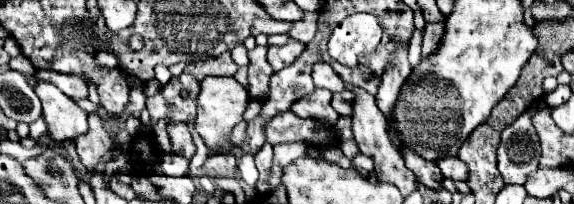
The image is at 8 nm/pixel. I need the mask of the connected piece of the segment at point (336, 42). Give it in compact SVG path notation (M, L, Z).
M347 16L329 36L329 56L343 66L355 66L355 56L375 50L382 35L383 31L375 16Z

